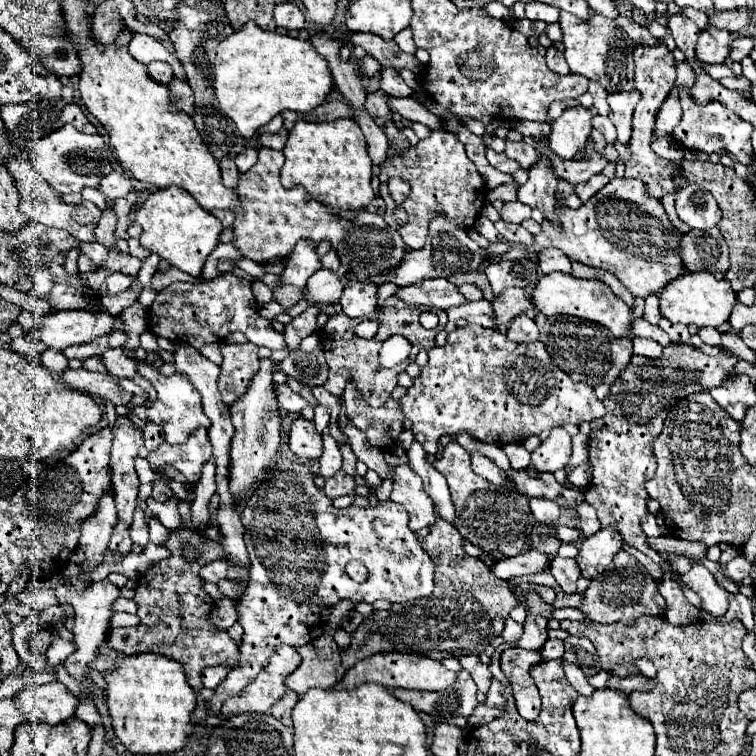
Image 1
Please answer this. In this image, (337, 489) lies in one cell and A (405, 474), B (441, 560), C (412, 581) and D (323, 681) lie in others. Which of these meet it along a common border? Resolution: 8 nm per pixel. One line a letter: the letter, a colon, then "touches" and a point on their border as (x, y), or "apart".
A: apart
B: apart
C: touches (326, 495)
D: apart

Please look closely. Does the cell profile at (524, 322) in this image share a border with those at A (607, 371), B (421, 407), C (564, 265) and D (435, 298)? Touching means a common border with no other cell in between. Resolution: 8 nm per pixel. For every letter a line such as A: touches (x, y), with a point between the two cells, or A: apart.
A: touches (538, 329)
B: touches (519, 342)
C: apart
D: apart

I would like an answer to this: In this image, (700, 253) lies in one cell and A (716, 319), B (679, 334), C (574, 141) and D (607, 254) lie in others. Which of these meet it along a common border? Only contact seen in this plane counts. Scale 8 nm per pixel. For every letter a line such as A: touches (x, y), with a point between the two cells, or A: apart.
A: touches (707, 272)
B: apart
C: apart
D: touches (681, 256)

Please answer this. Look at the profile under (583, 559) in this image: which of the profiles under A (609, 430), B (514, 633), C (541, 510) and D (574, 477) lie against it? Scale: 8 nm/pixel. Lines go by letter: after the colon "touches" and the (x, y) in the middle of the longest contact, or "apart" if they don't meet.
A: touches (617, 531)
B: apart
C: apart
D: apart

